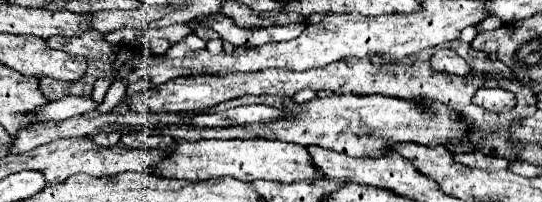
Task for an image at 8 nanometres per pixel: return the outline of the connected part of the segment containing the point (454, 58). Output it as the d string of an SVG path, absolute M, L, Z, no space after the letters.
M437 50L431 56L433 70L441 70L445 74L457 74L457 76L473 76L473 68L453 50Z

